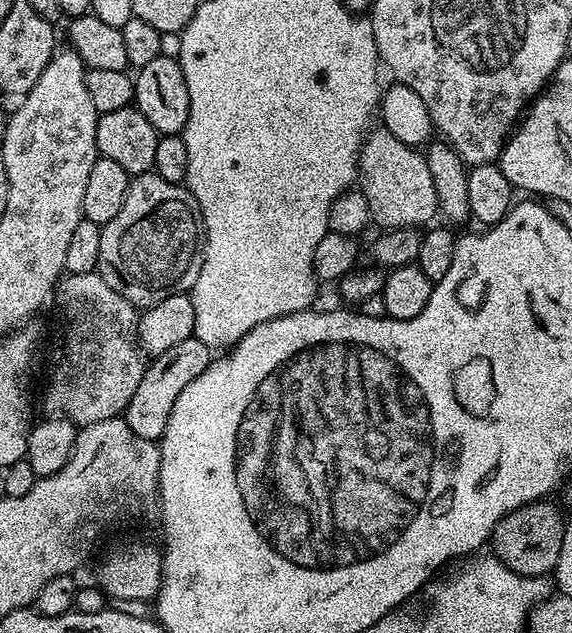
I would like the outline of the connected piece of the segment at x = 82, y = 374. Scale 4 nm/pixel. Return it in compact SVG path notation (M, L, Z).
M94 270L87 274L75 274L74 276L66 275L64 279L58 283L55 289L55 301L57 300L57 308L61 311L61 320L65 323L65 353L61 356L61 365L53 372L53 381L49 384L49 400L54 404L56 411L65 419L73 421L78 426L94 424L95 422L103 422L110 420L124 413L125 407L131 402L131 398L135 395L135 390L139 387L139 382L143 378L147 367L146 357L143 355L140 347L135 343L137 339L137 321L139 319L138 309L127 298L123 298L115 290L111 290L111 286L107 286L107 282L101 277L101 273Z

